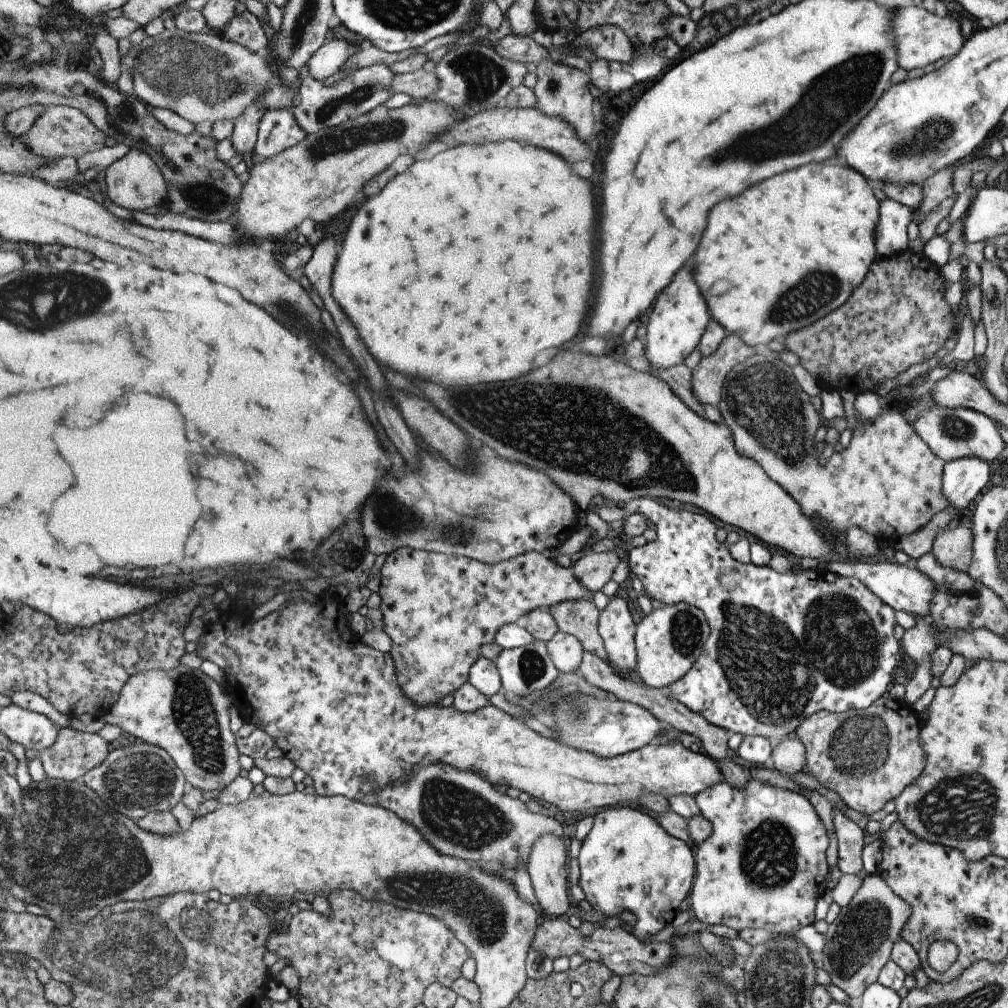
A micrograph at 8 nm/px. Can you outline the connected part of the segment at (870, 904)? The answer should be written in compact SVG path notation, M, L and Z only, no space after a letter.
M877 874L865 876L849 904L839 910L837 918L827 926L825 932L821 966L829 974L831 986L843 990L853 1002L861 1000L863 990L877 982L879 970L891 956L891 946L901 940L899 930L907 922L909 914L911 910L907 902L897 898Z

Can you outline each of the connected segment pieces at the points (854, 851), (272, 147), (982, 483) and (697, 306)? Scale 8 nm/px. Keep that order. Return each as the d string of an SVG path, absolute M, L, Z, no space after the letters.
M833 808L831 816L833 830L837 836L837 868L843 876L857 874L863 868L861 854L869 836L863 830L859 830L859 826L853 824L839 808Z
M269 110L259 124L259 142L255 146L255 154L267 160L303 142L305 138L307 132L297 124L293 110Z
M977 456L957 458L943 466L941 492L947 504L959 512L971 506L977 494L989 488L989 464Z
M683 266L675 278L669 282L669 286L665 286L659 296L655 298L653 306L651 306L651 316L647 322L647 342L645 342L645 350L643 356L647 360L647 368L651 370L667 370L671 366L679 366L683 364L683 360L699 346L701 334L707 326L707 322L711 320L705 300L699 292L699 288L693 282L693 274L689 266Z

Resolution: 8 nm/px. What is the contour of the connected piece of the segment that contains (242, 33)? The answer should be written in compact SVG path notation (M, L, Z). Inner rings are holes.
M249 10L229 22L229 28L225 30L225 38L239 46L245 46L253 54L265 54L269 44L267 32L263 30L261 20Z

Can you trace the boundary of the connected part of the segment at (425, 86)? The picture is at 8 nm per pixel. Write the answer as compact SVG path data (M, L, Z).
M413 72L413 74L401 74L395 76L391 82L391 92L393 94L407 94L411 100L421 100L427 98L429 94L435 94L439 90L439 78L435 72Z

